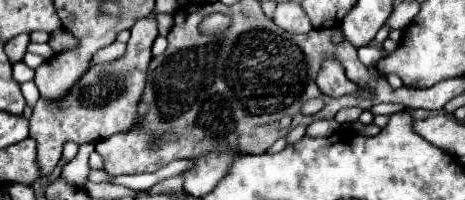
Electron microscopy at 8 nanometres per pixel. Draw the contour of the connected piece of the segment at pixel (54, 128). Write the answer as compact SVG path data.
M154 16L142 18L132 26L132 36L126 44L122 58L102 66L104 78L100 78L100 64L90 66L78 84L58 102L50 104L48 100L38 100L34 114L29 118L29 135L38 142L38 160L42 166L42 176L50 174L58 160L62 158L64 142L98 142L118 132L128 132L138 126L138 104L146 86L146 72L152 60L152 42L158 36Z

